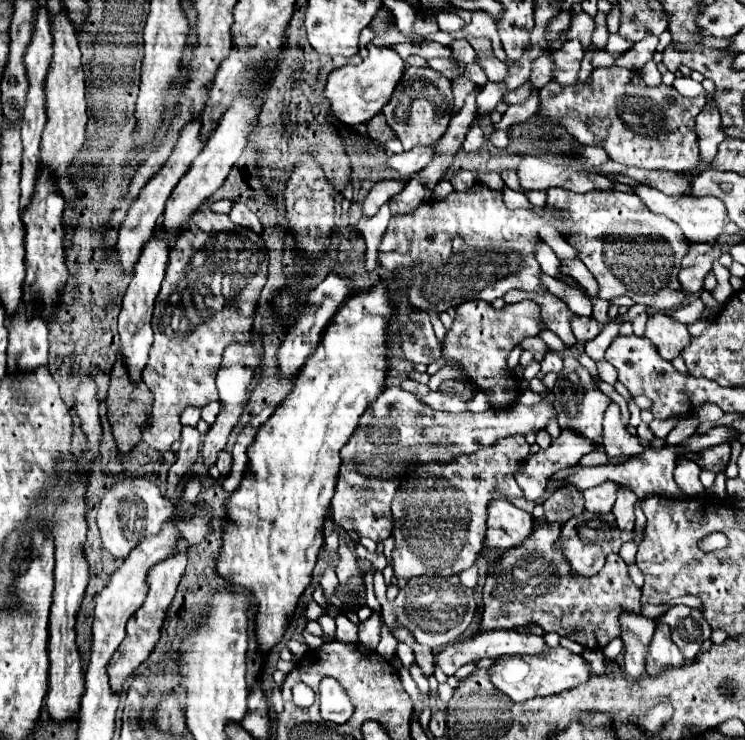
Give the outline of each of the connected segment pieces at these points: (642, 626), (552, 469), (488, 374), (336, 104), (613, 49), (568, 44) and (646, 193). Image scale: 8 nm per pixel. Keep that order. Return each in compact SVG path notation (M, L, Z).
M628 609L620 611L620 639L624 641L624 671L628 679L638 679L644 669L644 659L648 653L648 645L652 641L656 623L654 619L648 619L640 613L632 613Z
M562 429L560 437L552 441L552 445L546 451L538 451L536 455L528 455L524 465L520 467L520 473L516 475L524 497L528 501L536 501L544 489L546 481L558 473L560 469L578 465L582 455L592 453L596 445L588 441L586 437L580 437L580 433L572 433L570 429Z
M486 301L460 303L456 307L454 323L448 329L446 339L442 341L442 357L446 359L446 365L458 363L462 375L488 395L488 403L492 409L514 405L514 401L520 397L520 389L500 389L498 385L516 383L514 373L506 365L506 357L524 337L536 337L540 333L538 319L540 307L534 301L506 305L500 311L496 311Z
M372 44L368 49L370 49L368 57L358 67L344 65L340 69L334 69L328 77L328 85L324 91L326 99L332 103L332 113L350 127L364 125L382 111L382 107L386 105L386 101L390 101L396 85L400 83L404 69L406 69L402 57L389 46L380 47Z
M610 35L610 39L608 39L604 51L610 53L610 55L616 59L616 57L624 55L626 51L630 51L632 47L634 47L634 41L628 41L628 39L620 37L620 35Z
M578 39L564 41L564 45L560 45L560 49L556 49L556 53L552 53L552 59L556 63L554 81L560 85L576 83L580 63L584 59L584 51L582 51L580 41Z
M634 185L632 187L634 193L646 203L646 207L652 211L652 213L660 213L660 215L666 215L668 219L672 219L674 223L680 225L682 233L684 233L684 239L688 243L712 243L716 239L716 235L722 233L722 229L726 227L728 223L728 215L726 215L726 207L724 203L720 203L720 199L716 197L692 197L690 193L686 193L684 197L670 197L670 195L664 195L662 191L658 189L652 189L652 187L646 187L646 185Z

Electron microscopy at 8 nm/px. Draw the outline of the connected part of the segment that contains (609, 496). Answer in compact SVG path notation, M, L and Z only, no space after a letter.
M606 481L598 487L586 489L582 493L584 509L588 509L592 513L610 513L614 507L614 501L616 501L616 493L618 493L618 487L614 481Z

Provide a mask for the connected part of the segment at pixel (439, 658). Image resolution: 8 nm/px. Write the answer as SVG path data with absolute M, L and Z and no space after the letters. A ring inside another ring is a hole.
M480 631L468 639L444 647L436 655L436 665L450 677L466 665L486 657L500 657L510 653L540 653L546 647L540 635L526 635L520 631Z

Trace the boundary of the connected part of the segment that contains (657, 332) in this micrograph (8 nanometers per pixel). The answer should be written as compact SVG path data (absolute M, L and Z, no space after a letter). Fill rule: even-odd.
M656 313L648 319L644 337L650 339L652 345L656 345L660 357L666 361L678 357L680 351L690 343L688 327L662 313Z

